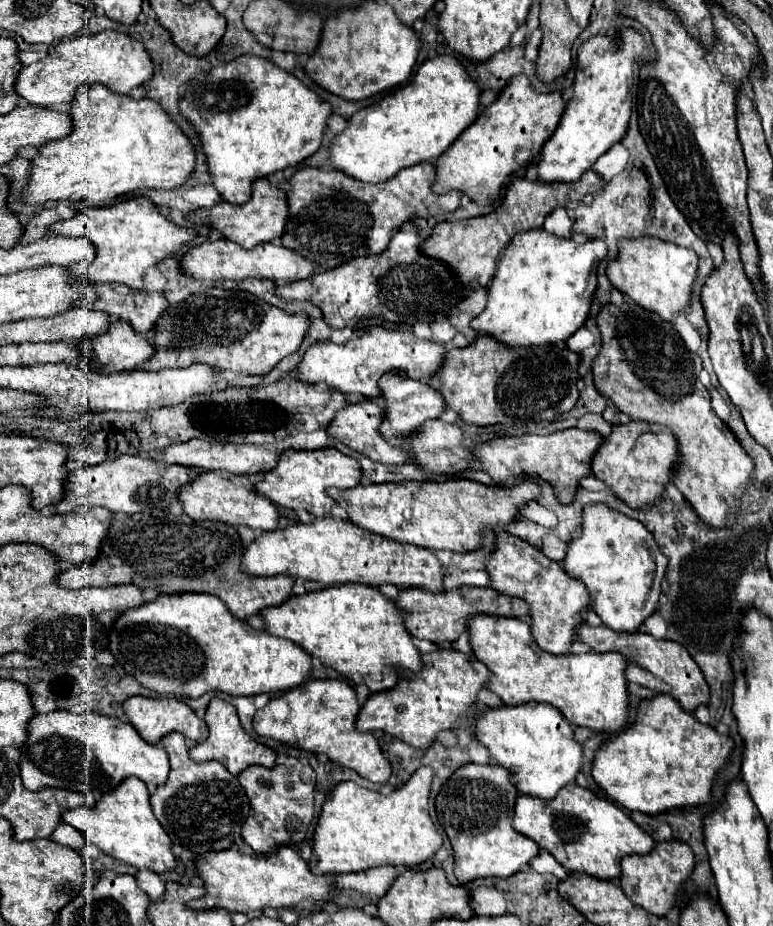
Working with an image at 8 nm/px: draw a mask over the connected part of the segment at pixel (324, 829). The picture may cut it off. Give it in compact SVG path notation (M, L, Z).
M419 767L411 779L389 795L357 787L353 781L339 783L327 797L315 833L309 869L319 875L351 873L381 865L415 867L437 853L443 837L427 813L431 769Z

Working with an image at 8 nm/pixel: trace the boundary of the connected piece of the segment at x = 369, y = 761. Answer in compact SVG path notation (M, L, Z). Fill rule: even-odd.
M309 679L303 685L285 691L281 697L271 699L253 717L253 729L261 737L275 739L283 745L325 753L331 761L355 769L363 779L385 783L391 775L391 765L381 753L377 739L371 733L355 729L359 703L353 685L341 679Z

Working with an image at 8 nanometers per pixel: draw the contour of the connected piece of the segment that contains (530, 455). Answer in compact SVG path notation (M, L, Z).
M563 429L555 431L551 435L539 437L539 435L523 435L523 437L495 437L491 441L479 443L473 447L475 459L481 463L481 469L495 481L517 481L523 475L537 475L543 481L551 483L557 491L557 499L563 505L569 505L573 501L575 489L579 485L581 477L591 475L591 457L601 445L601 435L595 431L583 431L583 429Z

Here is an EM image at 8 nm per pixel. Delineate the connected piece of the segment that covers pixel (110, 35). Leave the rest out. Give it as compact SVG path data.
M101 31L91 37L63 39L45 59L23 67L15 81L15 93L31 105L53 107L61 103L71 103L77 87L81 85L101 83L113 93L125 95L131 89L149 81L151 75L153 63L149 63L149 55L145 55L145 47L141 47L141 41L135 41L125 33Z

